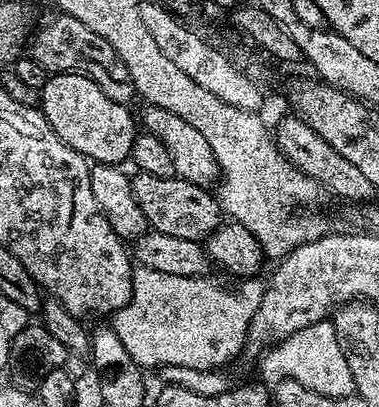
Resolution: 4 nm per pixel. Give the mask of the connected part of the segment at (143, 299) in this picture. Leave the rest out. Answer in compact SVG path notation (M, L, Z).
M142 267L133 270L133 297L119 312L112 314L111 324L123 347L137 365L153 361L153 357L173 357L173 353L189 353L189 357L209 357L213 341L233 341L233 325L237 325L237 345L245 347L249 324L261 303L262 290L245 283L238 293L220 289L205 277L184 278Z

